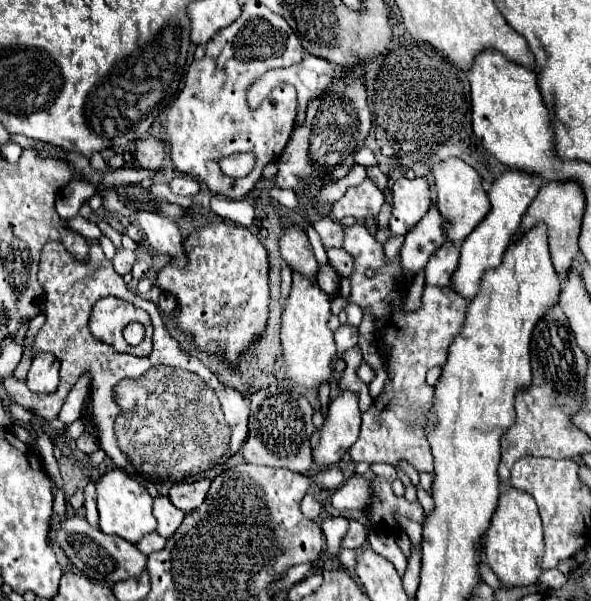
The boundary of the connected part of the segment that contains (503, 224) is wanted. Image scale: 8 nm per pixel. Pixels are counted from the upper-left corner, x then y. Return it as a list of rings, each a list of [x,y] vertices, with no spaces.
[[[508,171],[494,181],[492,189],[488,191],[492,209],[490,209],[488,217],[484,217],[484,221],[462,241],[458,269],[454,271],[452,285],[450,285],[466,301],[470,301],[480,291],[482,275],[490,269],[496,269],[502,263],[502,257],[510,243],[510,237],[516,233],[522,215],[526,213],[530,201],[536,197],[540,187],[542,187],[542,181],[534,181],[534,177],[530,177],[526,173],[514,173],[514,171]]]

